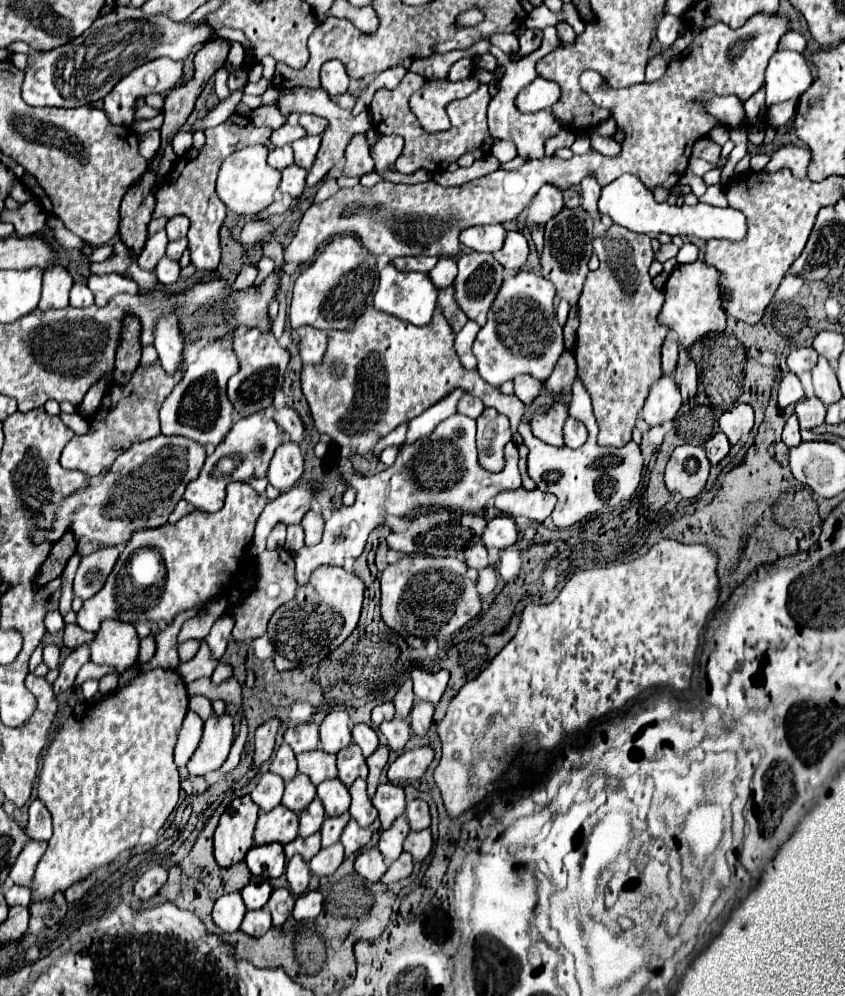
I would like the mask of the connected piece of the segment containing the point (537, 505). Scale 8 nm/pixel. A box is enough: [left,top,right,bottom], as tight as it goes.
[494,488,556,522]

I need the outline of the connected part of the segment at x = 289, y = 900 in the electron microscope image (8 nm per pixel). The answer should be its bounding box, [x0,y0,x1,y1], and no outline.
[268,888,294,924]

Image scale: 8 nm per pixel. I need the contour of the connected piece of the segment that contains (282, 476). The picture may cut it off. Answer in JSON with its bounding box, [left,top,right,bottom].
[266,442,304,492]

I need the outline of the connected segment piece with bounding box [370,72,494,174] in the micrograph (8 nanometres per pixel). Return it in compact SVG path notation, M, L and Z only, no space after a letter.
M408 72L408 76L404 76L402 82L394 90L382 88L376 92L376 96L372 100L372 108L370 108L372 122L374 122L372 128L380 134L400 134L404 138L404 152L396 160L396 170L402 174L412 174L412 172L424 168L430 174L434 174L434 172L444 172L450 162L456 162L466 152L476 152L478 148L484 146L482 154L486 154L490 144L494 142L494 138L488 134L488 124L486 124L486 106L490 102L488 86L480 86L468 98L454 100L452 104L448 104L446 112L450 116L452 126L444 132L430 134L430 132L424 132L424 128L418 124L416 116L408 108L408 98L412 96L412 92L422 88L422 84L424 84L422 76Z

